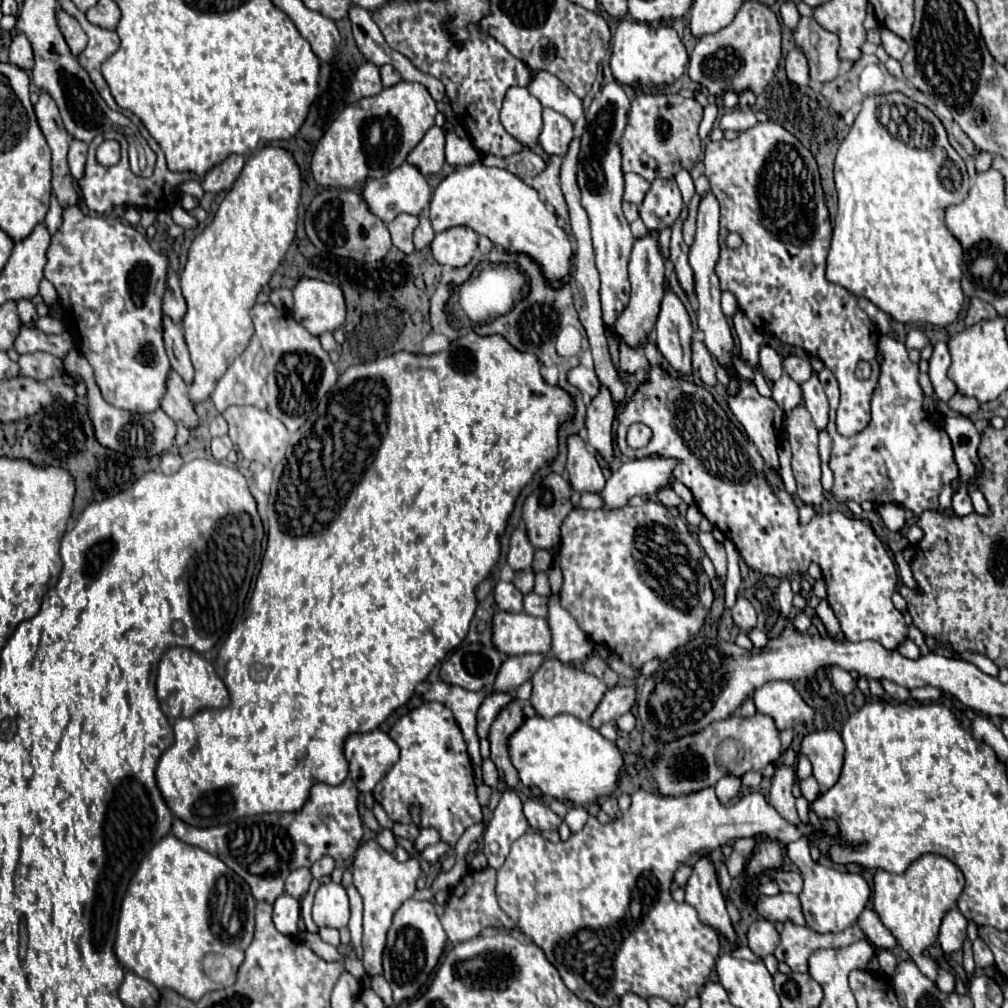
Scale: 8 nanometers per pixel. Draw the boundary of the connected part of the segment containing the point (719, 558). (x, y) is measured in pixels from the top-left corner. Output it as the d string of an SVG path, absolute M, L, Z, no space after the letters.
M700 533L700 545L704 549L704 553L710 557L710 561L714 563L714 569L716 569L716 575L718 579L724 583L726 581L726 551L724 551L724 545L718 543L712 533Z

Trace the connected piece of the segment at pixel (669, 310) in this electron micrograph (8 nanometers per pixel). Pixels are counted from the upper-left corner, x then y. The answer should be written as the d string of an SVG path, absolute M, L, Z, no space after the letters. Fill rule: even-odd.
M670 287L664 289L664 299L656 321L656 335L658 351L668 359L668 363L680 373L690 373L692 325L686 307Z

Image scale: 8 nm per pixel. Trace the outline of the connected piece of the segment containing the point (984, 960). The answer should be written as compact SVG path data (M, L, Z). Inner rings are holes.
M982 939L974 941L974 963L976 963L976 967L982 967L982 969L994 965L992 951L990 951L990 947Z

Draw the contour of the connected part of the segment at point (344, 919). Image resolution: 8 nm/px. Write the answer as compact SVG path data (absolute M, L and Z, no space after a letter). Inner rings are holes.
M332 881L320 885L314 897L312 919L318 927L332 927L332 929L346 927L350 919L350 903L346 889Z

